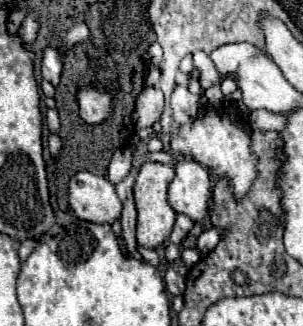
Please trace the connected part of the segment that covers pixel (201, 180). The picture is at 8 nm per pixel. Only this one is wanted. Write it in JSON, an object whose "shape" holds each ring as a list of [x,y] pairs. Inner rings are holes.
{"shape":[[[178,160],[176,176],[168,186],[168,200],[170,206],[178,214],[190,216],[194,222],[202,222],[208,214],[210,202],[210,174],[194,160]]]}

